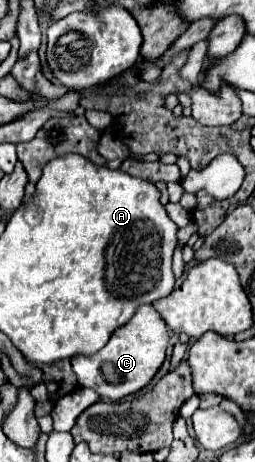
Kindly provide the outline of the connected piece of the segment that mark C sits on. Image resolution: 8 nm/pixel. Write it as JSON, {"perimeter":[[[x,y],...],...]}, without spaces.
{"perimeter":[[[142,305],[138,307],[130,323],[114,331],[114,335],[110,337],[110,341],[102,351],[90,357],[74,355],[70,363],[82,387],[94,389],[102,399],[118,401],[126,395],[144,389],[152,381],[152,377],[166,359],[166,349],[168,349],[168,327],[164,319],[158,315],[158,311],[152,305]]]}

